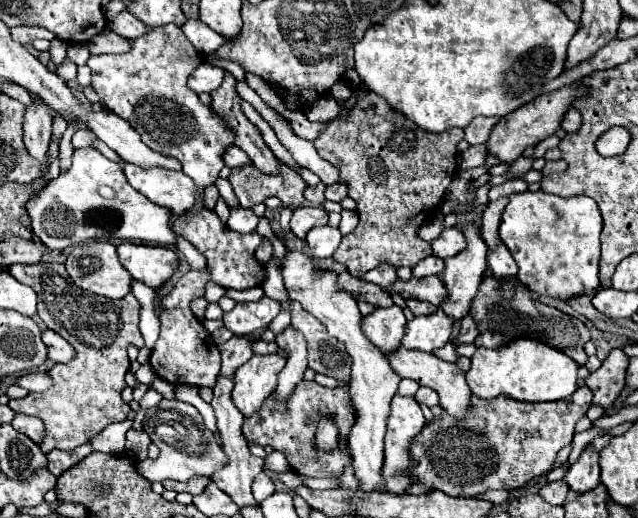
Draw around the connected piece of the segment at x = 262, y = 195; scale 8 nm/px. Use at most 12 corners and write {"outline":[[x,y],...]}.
{"outline":[[282,161],[276,175],[234,167],[228,181],[240,207],[268,197],[286,207],[306,203],[308,183]]}

